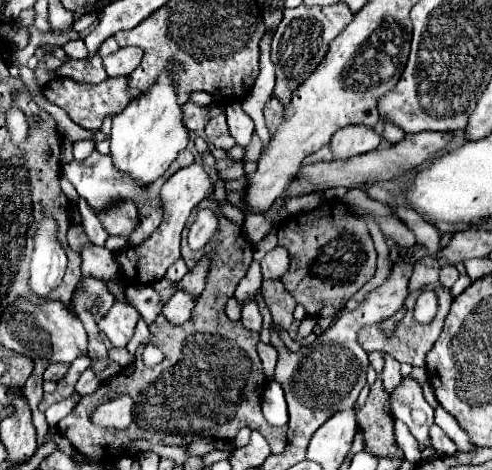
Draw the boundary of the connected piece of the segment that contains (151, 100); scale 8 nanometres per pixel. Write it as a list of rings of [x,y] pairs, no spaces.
[[[163,73],[151,91],[133,99],[133,103],[129,103],[119,115],[113,117],[109,141],[109,155],[115,169],[129,175],[139,185],[153,183],[169,169],[169,165],[177,159],[177,153],[189,143],[189,133],[181,123],[181,105],[177,103],[177,93],[169,73]]]

